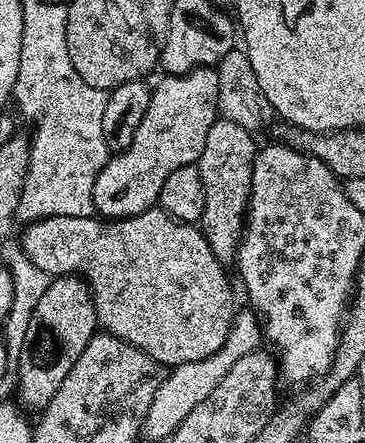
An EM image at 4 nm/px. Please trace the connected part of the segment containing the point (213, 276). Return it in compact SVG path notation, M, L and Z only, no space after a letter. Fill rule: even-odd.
M151 208L131 218L116 218L113 220L99 220L94 216L81 218L80 216L53 214L51 218L42 218L39 222L29 223L23 230L26 231L22 234L21 253L25 254L28 260L32 260L32 264L36 264L36 268L40 268L45 274L51 276L77 274L85 278L90 285L90 291L94 293L94 307L96 308L99 327L105 333L140 348L140 352L152 356L152 360L156 360L161 366L173 368L180 364L192 364L196 360L204 360L204 356L212 356L212 352L220 352L224 340L228 340L228 332L232 328L236 313L234 290L230 287L229 276L226 275L227 267L212 252L208 240L203 236L197 225L180 222L172 217L167 210Z

